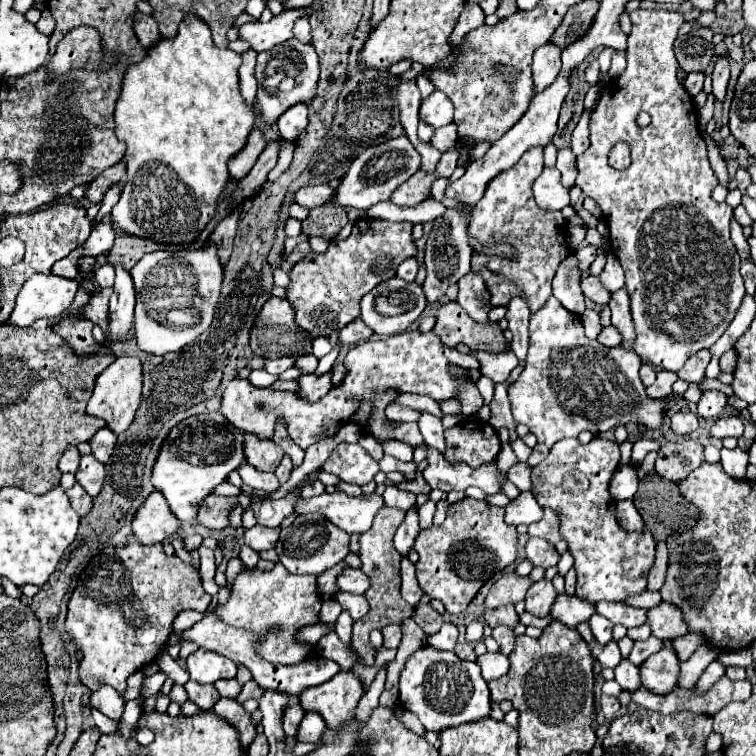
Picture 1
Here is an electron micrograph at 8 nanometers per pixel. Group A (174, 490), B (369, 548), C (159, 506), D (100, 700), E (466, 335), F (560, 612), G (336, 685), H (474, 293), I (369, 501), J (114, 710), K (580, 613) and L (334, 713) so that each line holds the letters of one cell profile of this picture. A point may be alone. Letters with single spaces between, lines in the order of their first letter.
A
B
C
D J
E
F K
G L
H
I

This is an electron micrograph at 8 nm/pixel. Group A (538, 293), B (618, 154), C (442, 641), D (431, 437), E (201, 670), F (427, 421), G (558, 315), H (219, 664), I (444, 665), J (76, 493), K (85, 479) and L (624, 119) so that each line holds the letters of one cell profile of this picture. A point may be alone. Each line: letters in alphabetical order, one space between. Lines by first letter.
A
B
C
D F
E H
G
I
J
K
L

